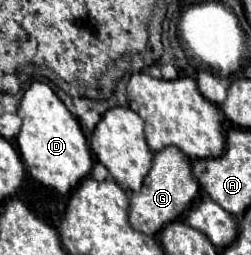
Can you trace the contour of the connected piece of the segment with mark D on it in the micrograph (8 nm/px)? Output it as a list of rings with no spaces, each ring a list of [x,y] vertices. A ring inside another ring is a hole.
[[[34,81],[24,93],[18,105],[18,117],[22,119],[22,127],[16,143],[24,165],[28,167],[28,173],[60,195],[74,191],[78,183],[92,171],[92,151],[78,119],[72,117],[72,113],[56,97],[56,93],[40,81]]]

